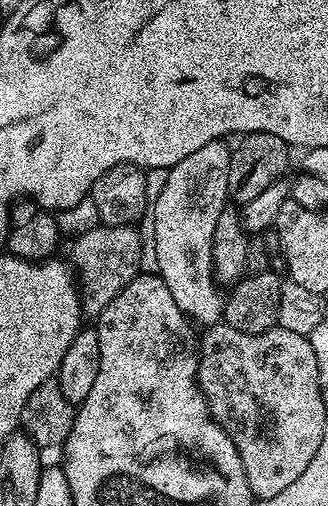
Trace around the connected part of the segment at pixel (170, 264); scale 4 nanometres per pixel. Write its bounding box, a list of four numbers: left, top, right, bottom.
[151,140,231,327]

